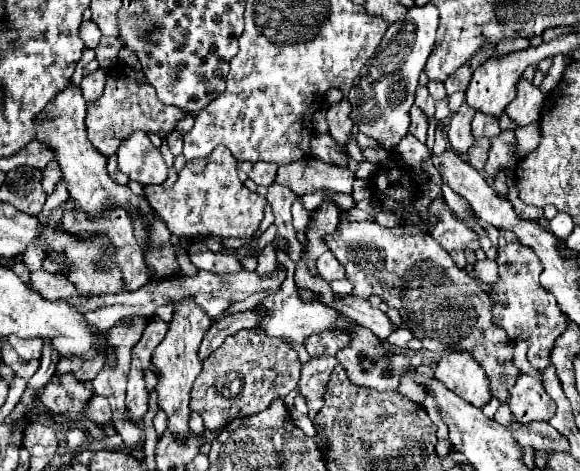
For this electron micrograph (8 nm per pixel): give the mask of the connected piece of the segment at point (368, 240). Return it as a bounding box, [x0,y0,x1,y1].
[326,219,520,403]

